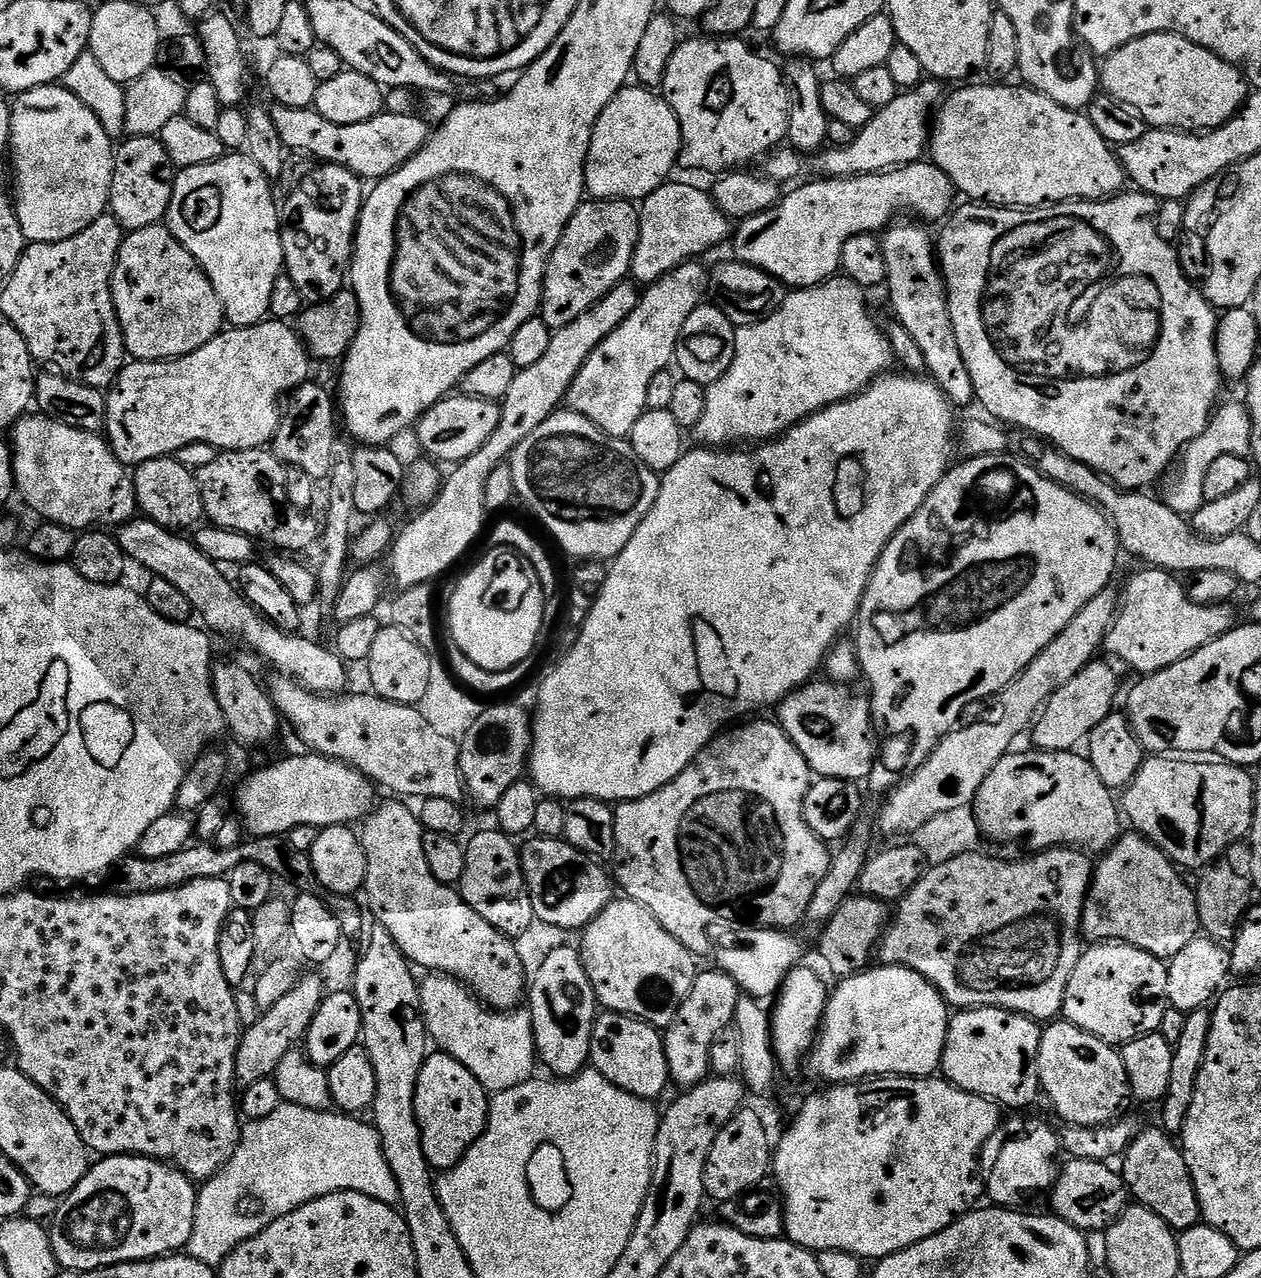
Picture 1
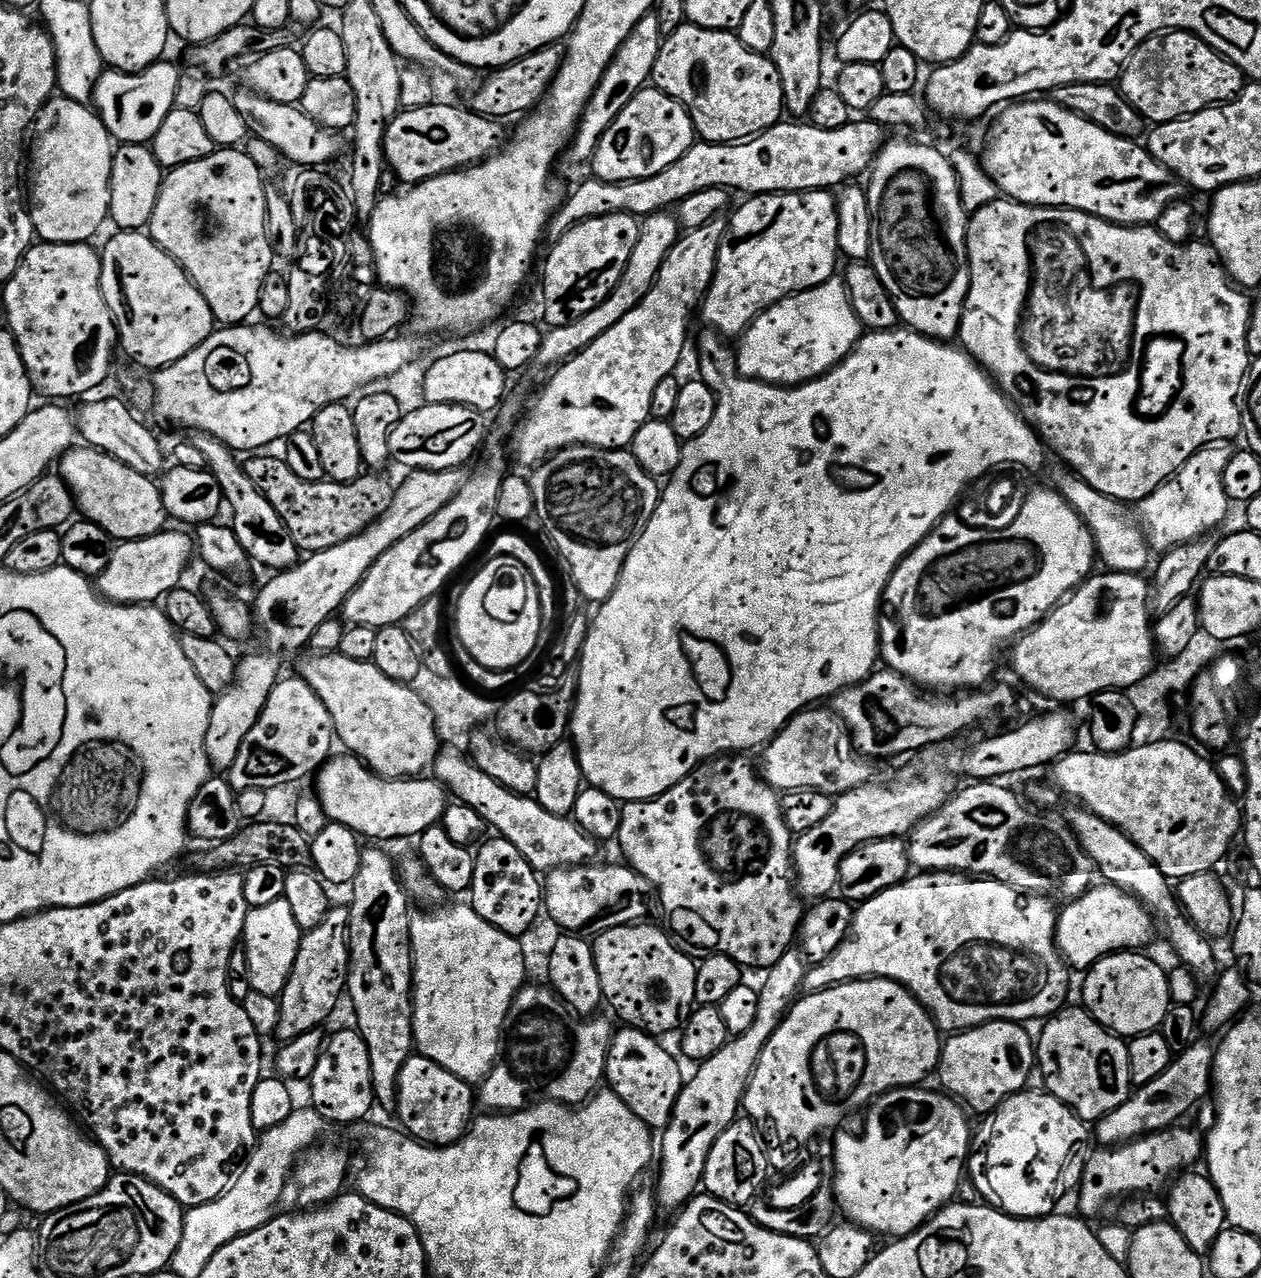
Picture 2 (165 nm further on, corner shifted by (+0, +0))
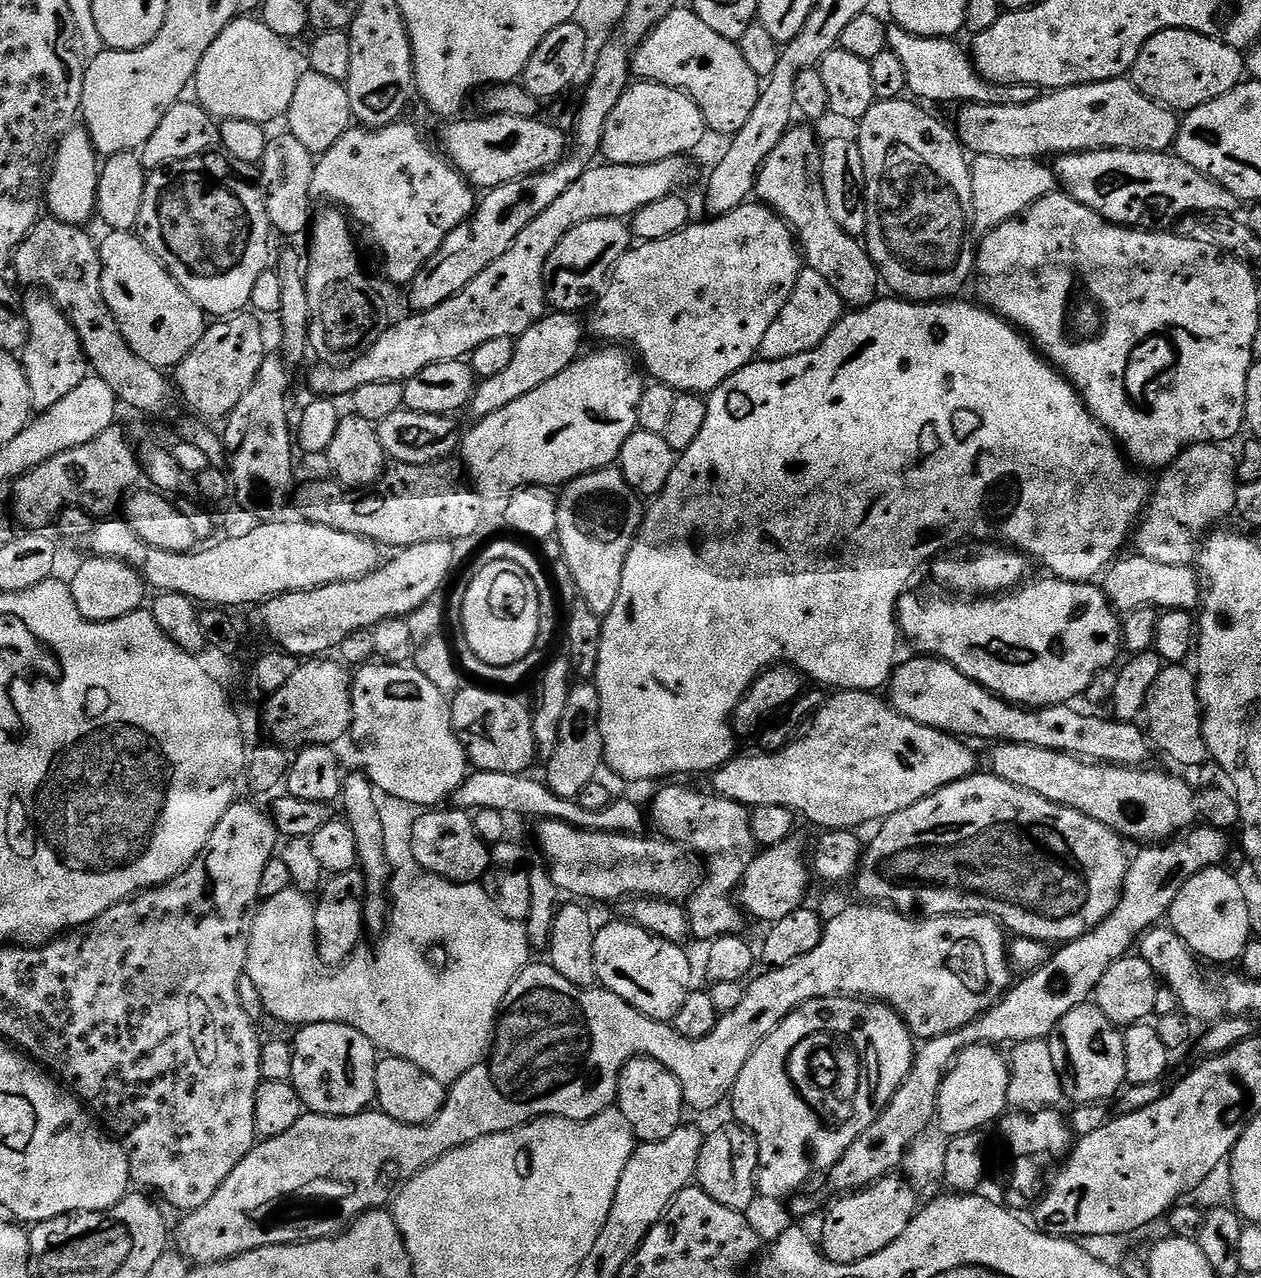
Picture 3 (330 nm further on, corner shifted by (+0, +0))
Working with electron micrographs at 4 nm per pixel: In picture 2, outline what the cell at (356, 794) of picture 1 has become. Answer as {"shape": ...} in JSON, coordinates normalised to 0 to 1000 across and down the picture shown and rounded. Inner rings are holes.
{"shape":[[[278,590],[272,591],[264,591],[250,608],[250,610],[251,610],[251,617],[249,617],[250,622],[253,623],[262,644],[274,646],[292,659],[320,657],[323,654],[331,656],[339,648],[347,647],[350,644],[352,635],[357,630],[357,621],[348,610],[345,609],[306,610],[294,601],[290,600],[284,592]]]}

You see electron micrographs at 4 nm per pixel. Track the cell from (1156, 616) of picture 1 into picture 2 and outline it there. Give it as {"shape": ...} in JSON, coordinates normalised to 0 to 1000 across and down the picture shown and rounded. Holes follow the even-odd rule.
{"shape":[[[878,446],[873,447],[872,449],[867,449],[853,459],[853,462],[849,464],[846,468],[841,470],[821,491],[815,492],[811,498],[808,498],[802,505],[803,509],[803,523],[806,525],[806,529],[812,535],[816,535],[822,541],[826,541],[828,545],[832,545],[834,548],[860,548],[865,549],[867,545],[872,541],[880,541],[883,540],[894,540],[899,537],[901,534],[904,534],[913,527],[915,520],[918,516],[918,508],[915,500],[915,482],[912,478],[912,457],[906,450],[893,449],[892,448],[880,448]]]}

